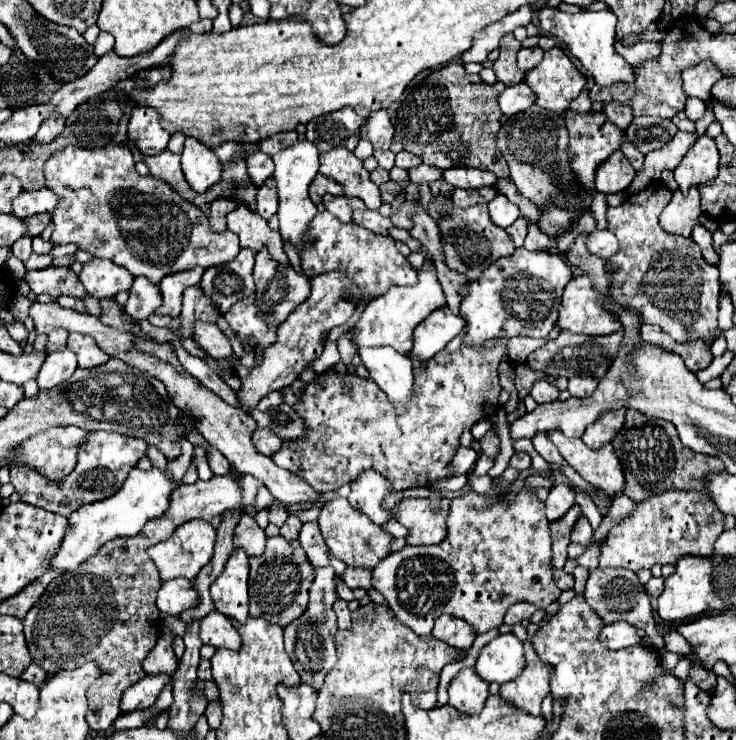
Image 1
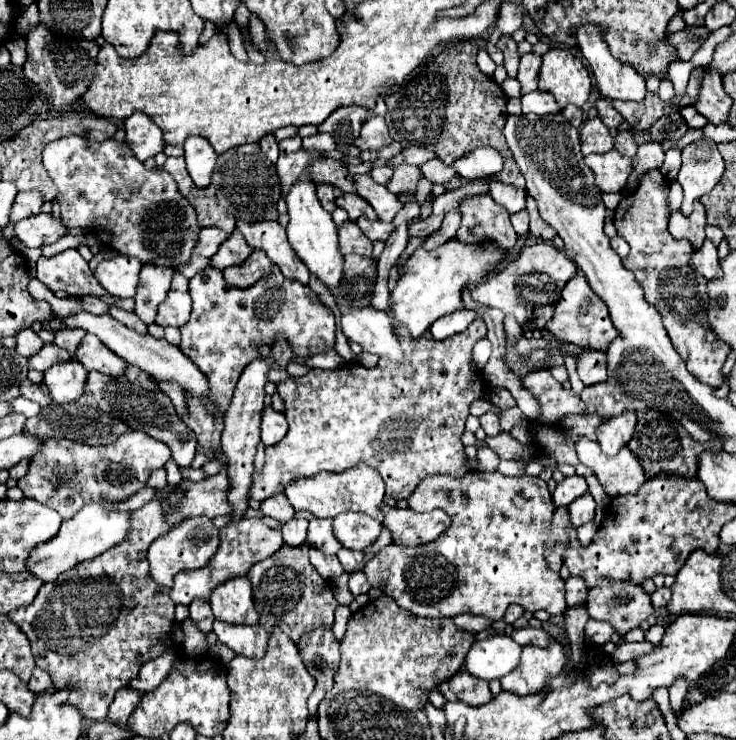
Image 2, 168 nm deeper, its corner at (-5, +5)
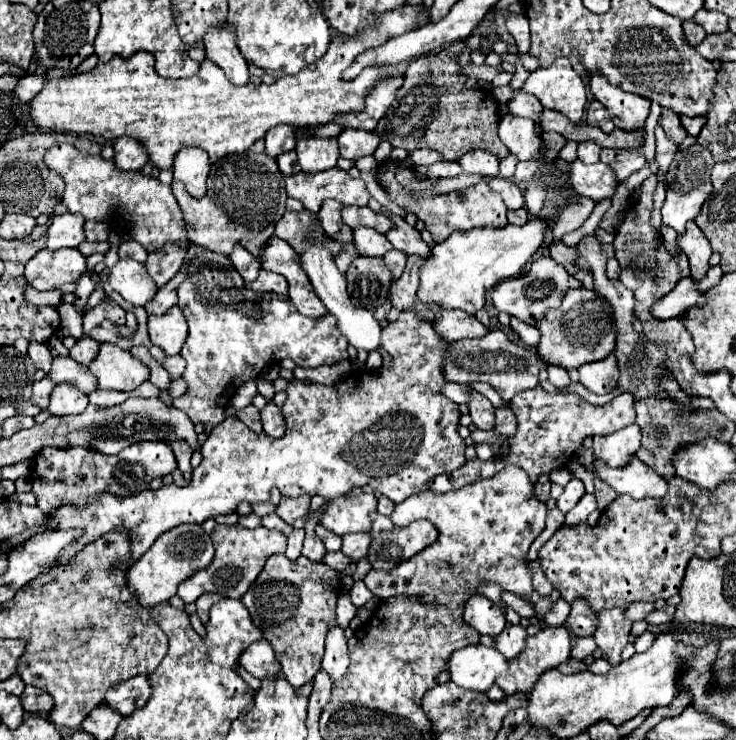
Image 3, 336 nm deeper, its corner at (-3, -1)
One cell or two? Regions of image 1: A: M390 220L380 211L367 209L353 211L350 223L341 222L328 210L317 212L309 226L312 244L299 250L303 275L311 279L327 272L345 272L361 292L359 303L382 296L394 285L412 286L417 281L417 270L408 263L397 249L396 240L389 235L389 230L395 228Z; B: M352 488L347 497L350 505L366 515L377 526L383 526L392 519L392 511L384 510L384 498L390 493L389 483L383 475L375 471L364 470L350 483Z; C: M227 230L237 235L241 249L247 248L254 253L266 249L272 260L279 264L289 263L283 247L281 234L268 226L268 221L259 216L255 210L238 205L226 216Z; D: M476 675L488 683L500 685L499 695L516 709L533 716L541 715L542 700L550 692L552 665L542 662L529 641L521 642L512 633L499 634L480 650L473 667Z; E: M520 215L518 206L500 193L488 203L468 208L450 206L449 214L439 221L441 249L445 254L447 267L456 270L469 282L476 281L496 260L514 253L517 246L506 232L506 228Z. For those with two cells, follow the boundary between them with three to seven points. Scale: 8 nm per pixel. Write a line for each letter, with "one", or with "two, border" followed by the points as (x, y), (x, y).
A: two, border (352, 221), (374, 233), (389, 235)
B: one
C: one
D: two, border (523, 642), (522, 649), (525, 661), (523, 669), (517, 677), (500, 685)
E: two, border (487, 203), (489, 217), (497, 225), (505, 229)

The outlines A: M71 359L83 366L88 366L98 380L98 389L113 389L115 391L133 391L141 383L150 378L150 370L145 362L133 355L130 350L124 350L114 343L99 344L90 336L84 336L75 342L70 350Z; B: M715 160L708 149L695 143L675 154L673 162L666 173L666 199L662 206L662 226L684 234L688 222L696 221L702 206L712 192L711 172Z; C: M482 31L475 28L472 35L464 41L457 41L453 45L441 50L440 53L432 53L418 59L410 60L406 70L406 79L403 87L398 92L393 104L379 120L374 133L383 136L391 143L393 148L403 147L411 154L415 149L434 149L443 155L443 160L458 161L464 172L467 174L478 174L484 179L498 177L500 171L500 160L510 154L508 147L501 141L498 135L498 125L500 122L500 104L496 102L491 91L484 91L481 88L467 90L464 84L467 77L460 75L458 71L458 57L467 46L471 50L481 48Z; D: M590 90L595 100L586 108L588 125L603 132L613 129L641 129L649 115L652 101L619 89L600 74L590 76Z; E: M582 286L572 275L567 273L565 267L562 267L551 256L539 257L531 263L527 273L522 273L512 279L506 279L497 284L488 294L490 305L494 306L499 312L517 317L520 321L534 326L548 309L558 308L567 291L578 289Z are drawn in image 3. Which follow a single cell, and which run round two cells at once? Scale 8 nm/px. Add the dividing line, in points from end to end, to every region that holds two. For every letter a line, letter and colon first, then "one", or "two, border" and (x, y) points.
A: two, border (100, 344), (98, 353), (90, 366)
B: one
C: two, border (500, 159), (494, 153), (480, 147), (469, 150), (458, 160)
D: two, border (595, 100), (604, 107), (615, 127)
E: one

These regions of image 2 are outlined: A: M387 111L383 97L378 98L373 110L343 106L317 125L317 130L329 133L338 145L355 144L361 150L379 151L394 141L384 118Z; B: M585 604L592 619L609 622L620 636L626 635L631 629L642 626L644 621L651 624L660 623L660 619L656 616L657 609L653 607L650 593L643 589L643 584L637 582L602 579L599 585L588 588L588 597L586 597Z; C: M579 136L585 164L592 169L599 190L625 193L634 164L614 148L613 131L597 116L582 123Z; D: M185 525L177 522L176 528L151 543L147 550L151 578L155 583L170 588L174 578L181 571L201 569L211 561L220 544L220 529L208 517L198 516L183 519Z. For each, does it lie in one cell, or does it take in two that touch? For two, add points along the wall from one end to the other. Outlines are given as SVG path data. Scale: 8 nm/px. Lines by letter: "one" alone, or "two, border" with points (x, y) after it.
A: two, border (383, 116), (373, 114), (362, 125), (354, 143)
B: one
C: two, border (614, 148), (599, 153), (584, 156)
D: one

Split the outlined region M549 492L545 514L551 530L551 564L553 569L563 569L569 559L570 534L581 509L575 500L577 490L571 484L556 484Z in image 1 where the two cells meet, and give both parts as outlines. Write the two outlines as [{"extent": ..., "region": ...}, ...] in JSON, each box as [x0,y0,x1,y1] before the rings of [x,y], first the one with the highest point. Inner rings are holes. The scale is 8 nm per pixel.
[{"extent":[545,483,577,522],"region":[[[562,483],[554,485],[549,492],[545,501],[545,514],[549,522],[553,522],[576,505],[577,490],[571,484]]]},{"extent":[549,504,580,569],"region":[[[576,504],[562,515],[562,518],[549,522],[551,530],[551,564],[553,569],[563,569],[564,563],[569,559],[567,548],[572,528],[580,516],[580,505]]]}]

